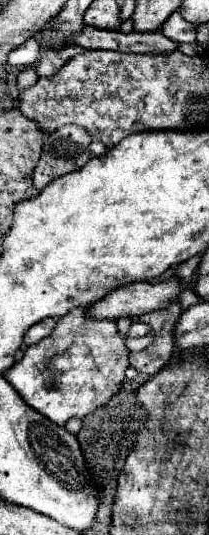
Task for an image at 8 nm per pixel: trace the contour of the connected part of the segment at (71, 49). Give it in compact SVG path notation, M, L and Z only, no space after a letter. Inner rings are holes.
M66 46L66 48L60 48L60 50L44 50L42 58L40 58L38 66L36 66L38 76L56 74L58 68L62 68L70 58L74 58L80 52L84 52L80 46Z

